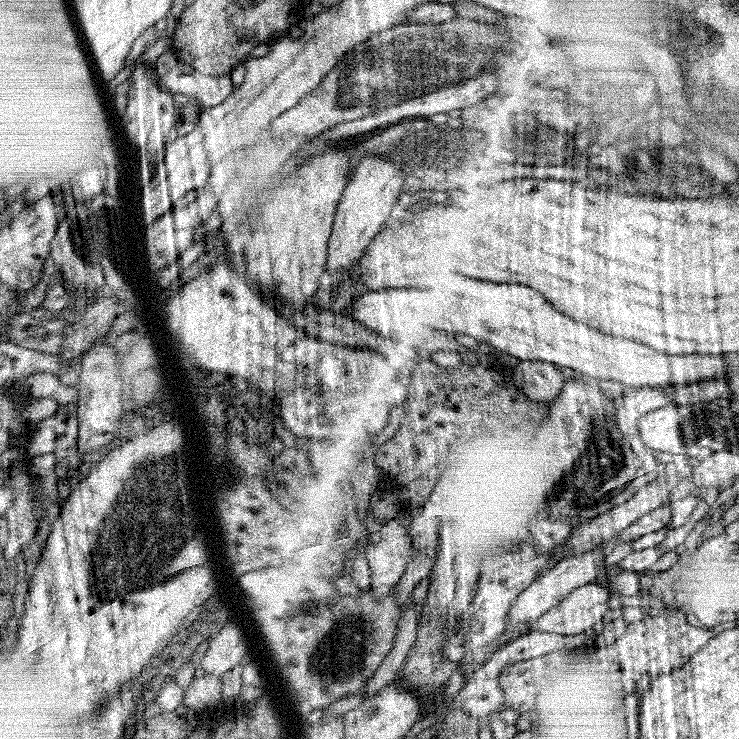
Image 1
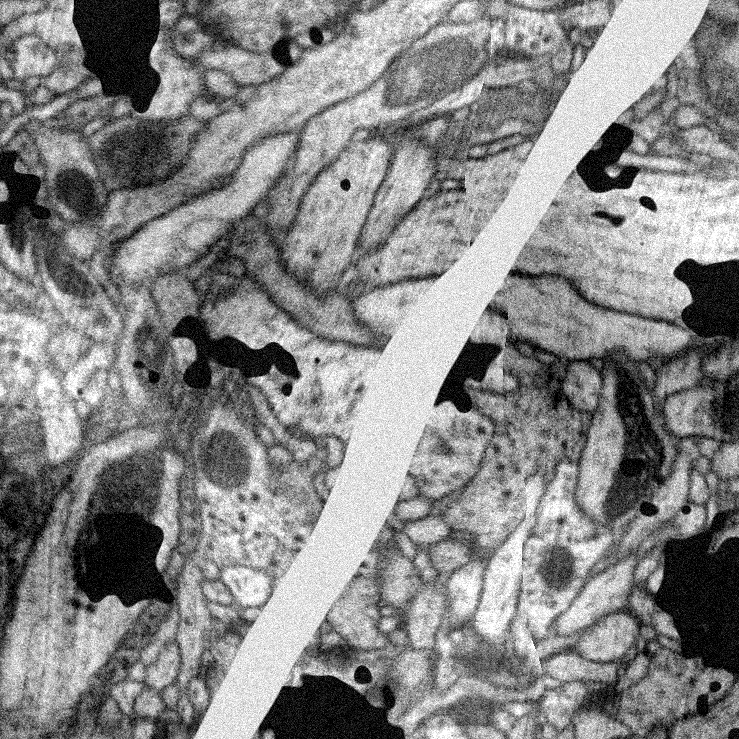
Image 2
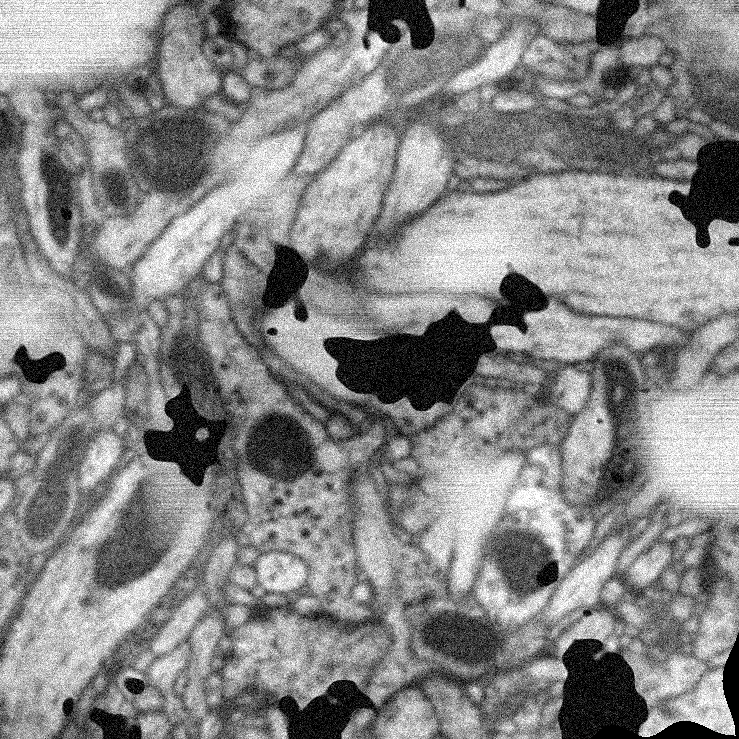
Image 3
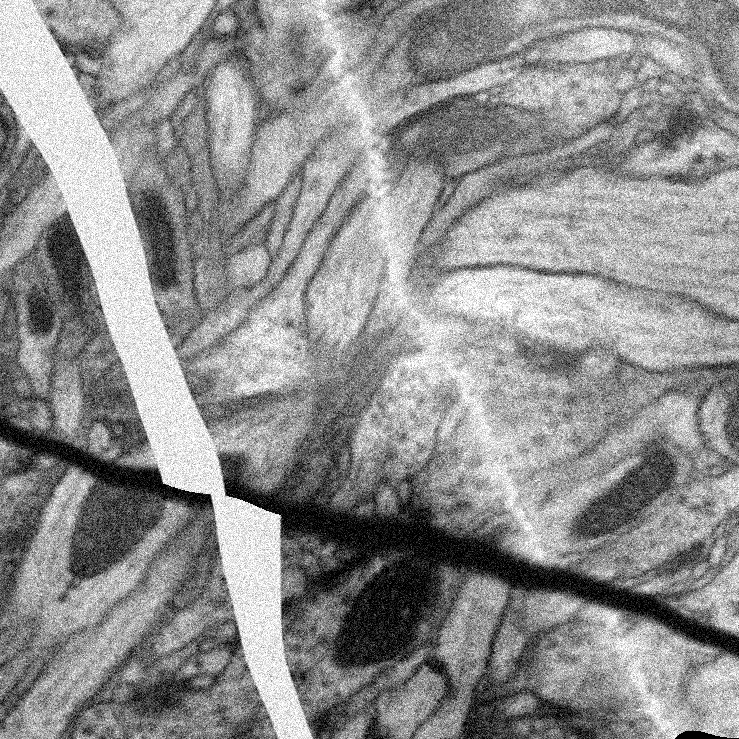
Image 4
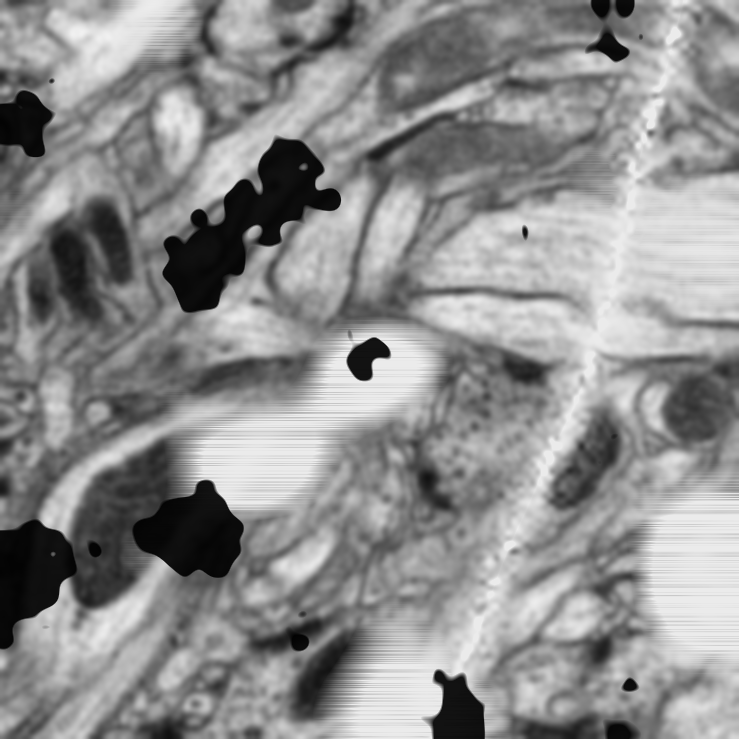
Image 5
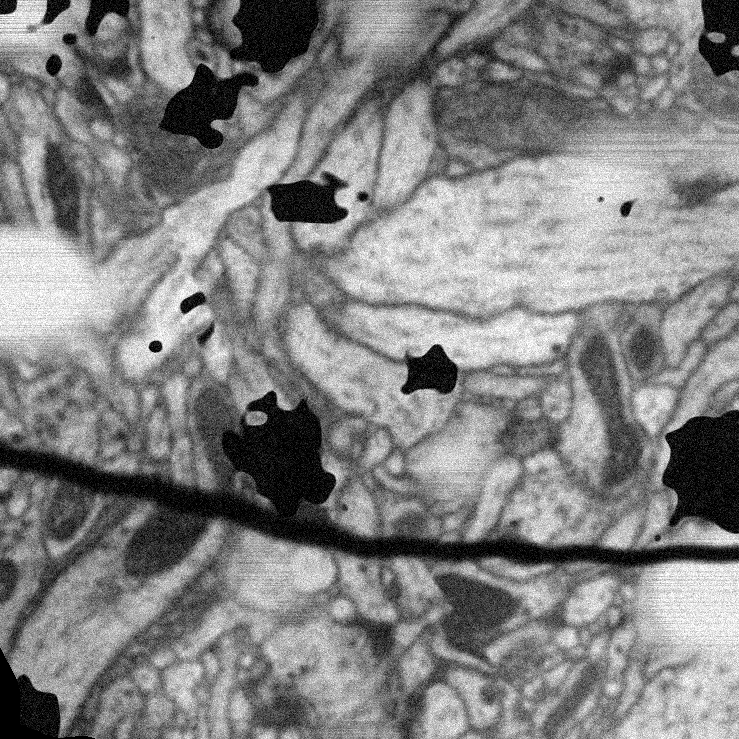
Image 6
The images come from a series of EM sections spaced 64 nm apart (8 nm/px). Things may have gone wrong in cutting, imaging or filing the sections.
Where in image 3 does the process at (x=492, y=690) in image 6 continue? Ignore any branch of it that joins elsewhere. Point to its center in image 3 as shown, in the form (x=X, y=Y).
(x=462, y=723)

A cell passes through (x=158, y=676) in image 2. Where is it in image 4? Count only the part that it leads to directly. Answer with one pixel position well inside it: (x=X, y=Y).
(x=206, y=614)

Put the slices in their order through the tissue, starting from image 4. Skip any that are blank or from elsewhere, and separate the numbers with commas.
4, 5, 1, 2, 3, 6

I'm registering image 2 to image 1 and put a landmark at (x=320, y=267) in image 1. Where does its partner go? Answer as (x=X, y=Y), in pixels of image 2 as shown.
(x=346, y=261)

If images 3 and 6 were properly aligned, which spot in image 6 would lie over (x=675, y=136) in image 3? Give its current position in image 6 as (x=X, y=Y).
(x=669, y=126)

